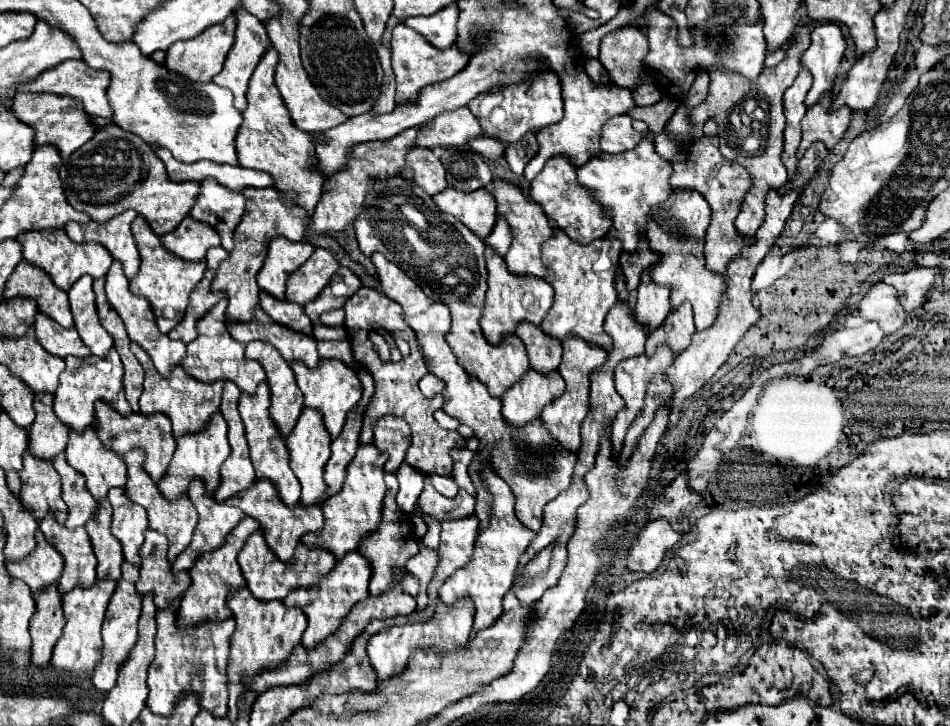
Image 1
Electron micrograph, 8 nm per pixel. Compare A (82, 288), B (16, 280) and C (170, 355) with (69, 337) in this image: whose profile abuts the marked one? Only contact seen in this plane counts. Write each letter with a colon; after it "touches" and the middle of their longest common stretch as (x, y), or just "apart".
A: touches (82, 340)
B: touches (54, 320)
C: apart

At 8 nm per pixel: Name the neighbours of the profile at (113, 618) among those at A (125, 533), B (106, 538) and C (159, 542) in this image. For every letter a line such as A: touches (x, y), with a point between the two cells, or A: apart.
A: touches (132, 563)
B: touches (121, 572)
C: touches (136, 581)

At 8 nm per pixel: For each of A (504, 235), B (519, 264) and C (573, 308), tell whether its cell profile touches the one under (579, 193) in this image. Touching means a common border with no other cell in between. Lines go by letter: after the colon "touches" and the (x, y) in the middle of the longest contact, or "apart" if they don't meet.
A: apart
B: touches (542, 210)
C: touches (575, 240)

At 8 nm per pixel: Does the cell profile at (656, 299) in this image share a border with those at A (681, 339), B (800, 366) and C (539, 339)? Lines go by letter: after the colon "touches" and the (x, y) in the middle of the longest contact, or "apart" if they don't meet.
A: touches (660, 325)
B: apart
C: apart

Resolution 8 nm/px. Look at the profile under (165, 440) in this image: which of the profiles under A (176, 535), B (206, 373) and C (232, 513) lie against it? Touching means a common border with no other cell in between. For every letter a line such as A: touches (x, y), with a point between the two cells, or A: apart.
A: touches (142, 463)
B: apart
C: apart

